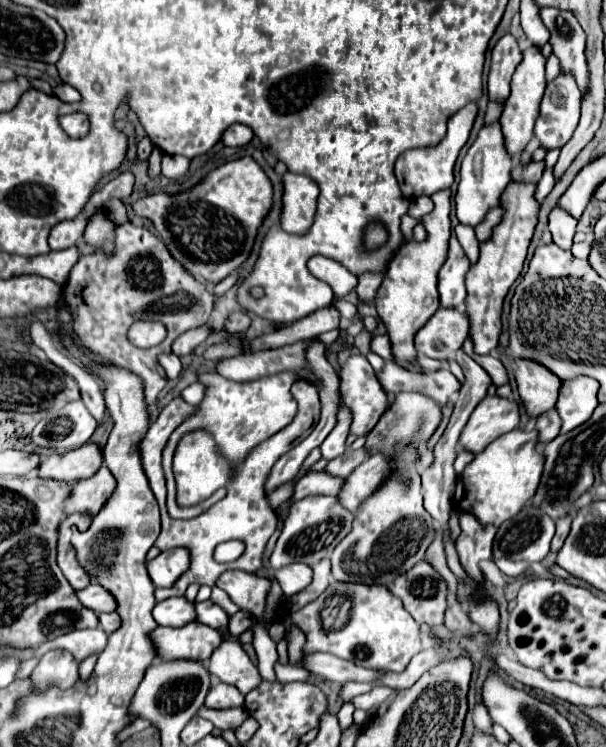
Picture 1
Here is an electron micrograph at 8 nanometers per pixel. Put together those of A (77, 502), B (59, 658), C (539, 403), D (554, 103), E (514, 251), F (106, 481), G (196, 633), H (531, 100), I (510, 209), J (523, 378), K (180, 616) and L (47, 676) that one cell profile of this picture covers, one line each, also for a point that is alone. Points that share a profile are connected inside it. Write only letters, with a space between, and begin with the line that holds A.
A F
B L
C J
D
E I
G
H
K

